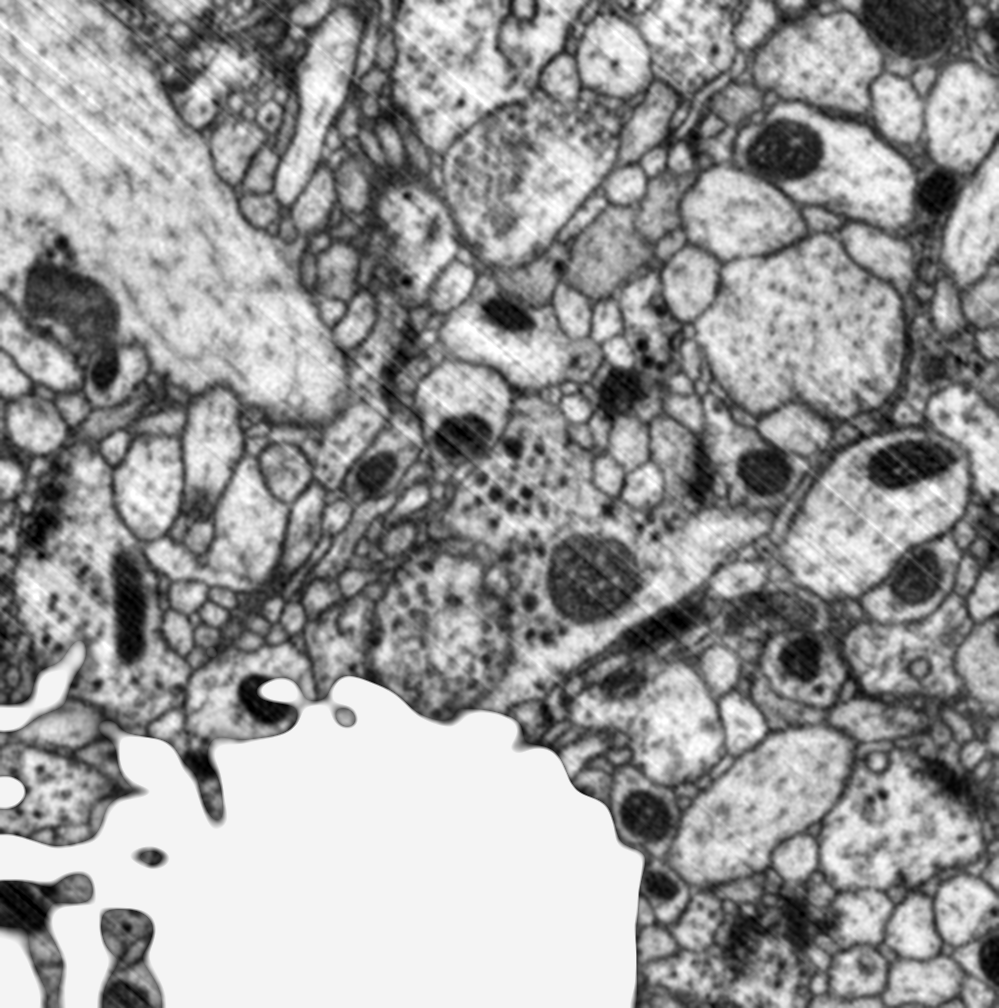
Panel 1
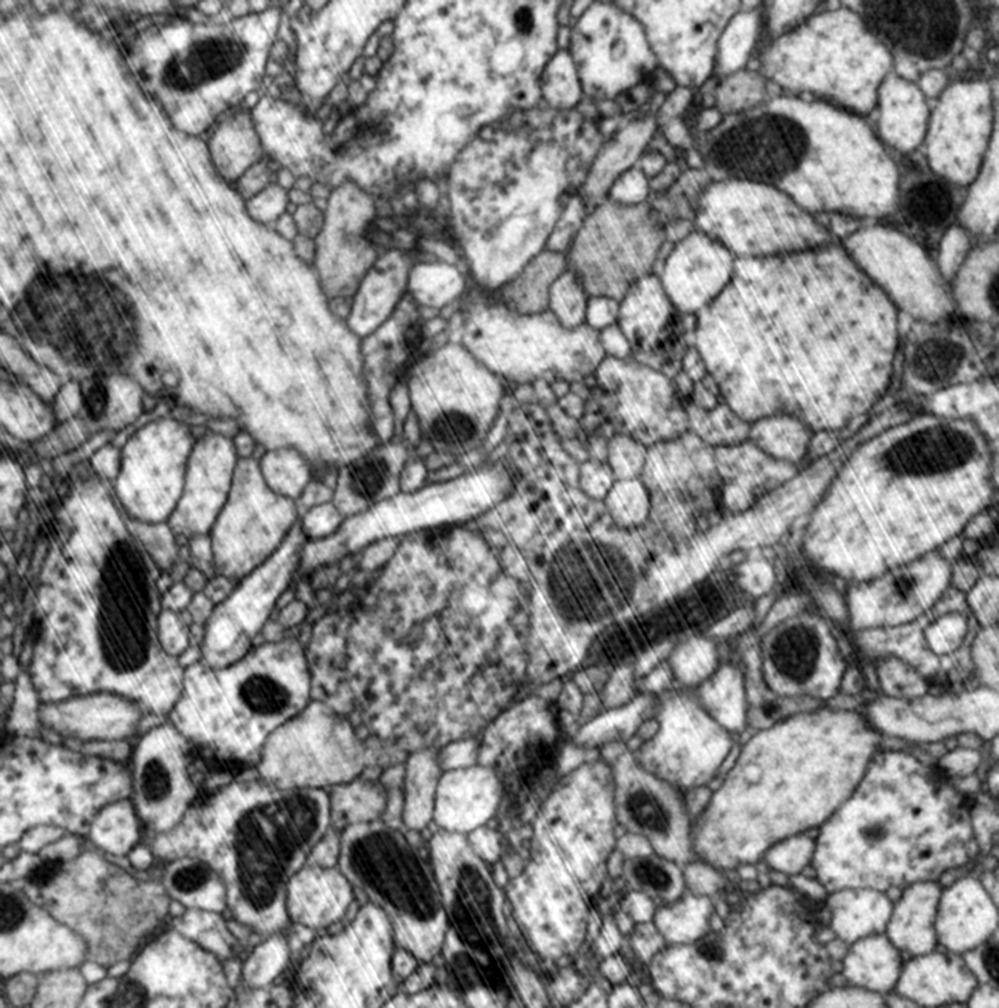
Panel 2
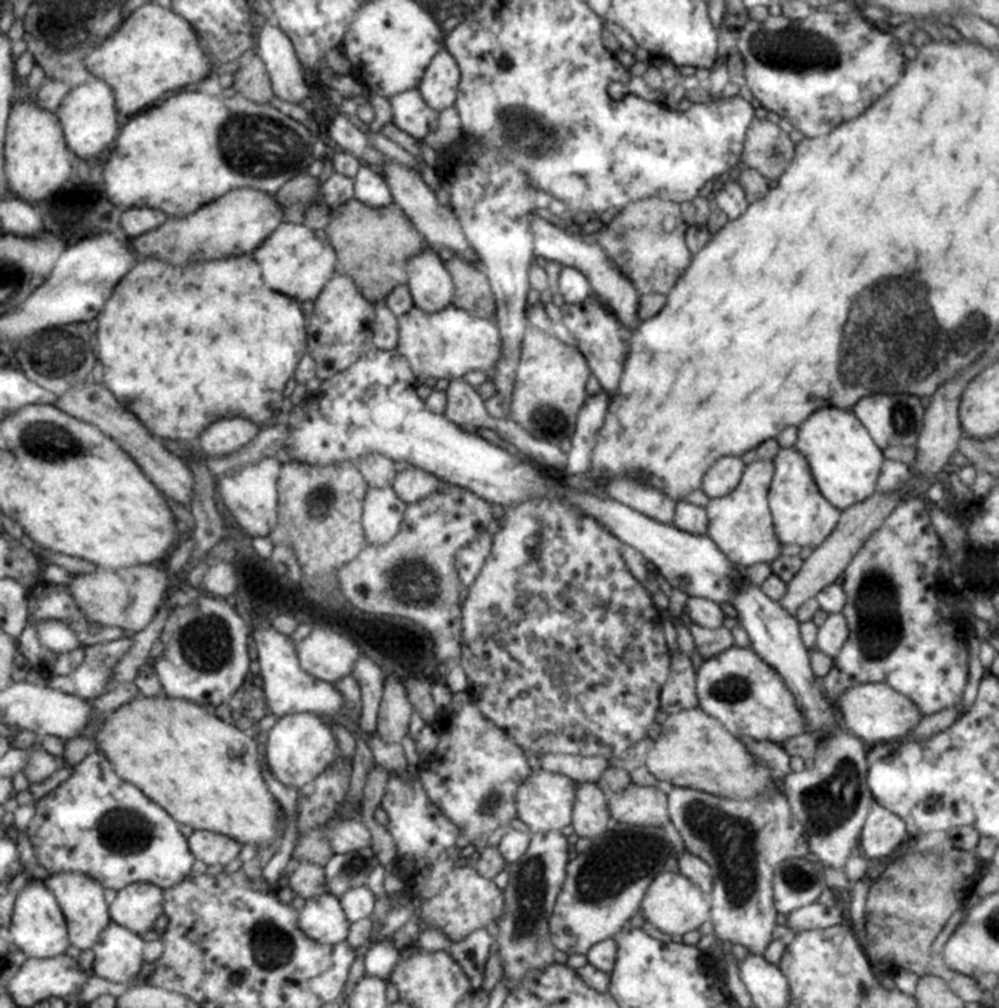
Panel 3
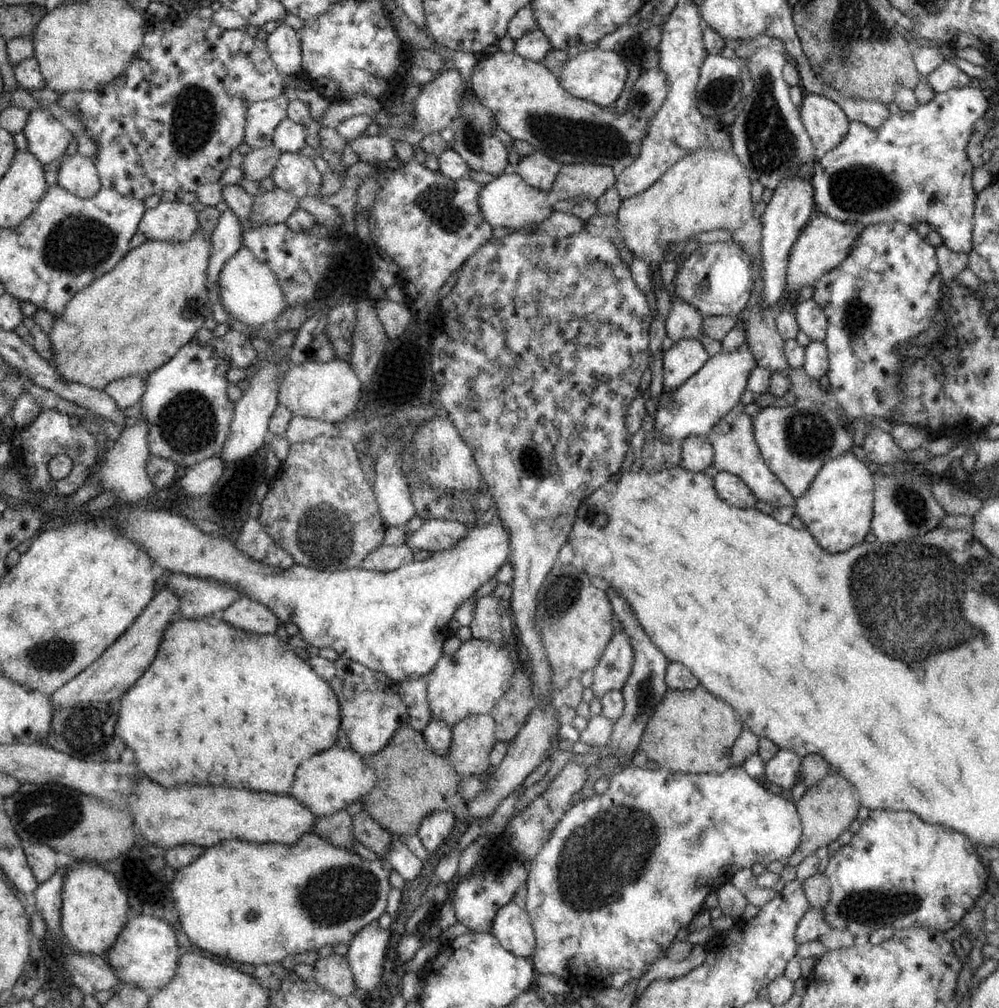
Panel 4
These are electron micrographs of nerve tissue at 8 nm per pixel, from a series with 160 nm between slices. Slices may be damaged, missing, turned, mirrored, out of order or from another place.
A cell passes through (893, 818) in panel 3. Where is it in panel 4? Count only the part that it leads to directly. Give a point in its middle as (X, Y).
(822, 118)

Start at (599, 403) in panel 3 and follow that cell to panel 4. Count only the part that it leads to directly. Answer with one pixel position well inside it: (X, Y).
(641, 691)

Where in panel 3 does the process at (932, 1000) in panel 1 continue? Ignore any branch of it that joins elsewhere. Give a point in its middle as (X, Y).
(57, 977)

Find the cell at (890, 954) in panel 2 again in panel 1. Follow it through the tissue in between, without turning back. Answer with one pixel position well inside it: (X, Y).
(861, 971)

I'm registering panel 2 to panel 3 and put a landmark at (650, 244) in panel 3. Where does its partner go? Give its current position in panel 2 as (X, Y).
(348, 244)

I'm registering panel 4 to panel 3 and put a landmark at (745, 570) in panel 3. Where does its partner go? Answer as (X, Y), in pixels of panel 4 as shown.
(731, 398)

